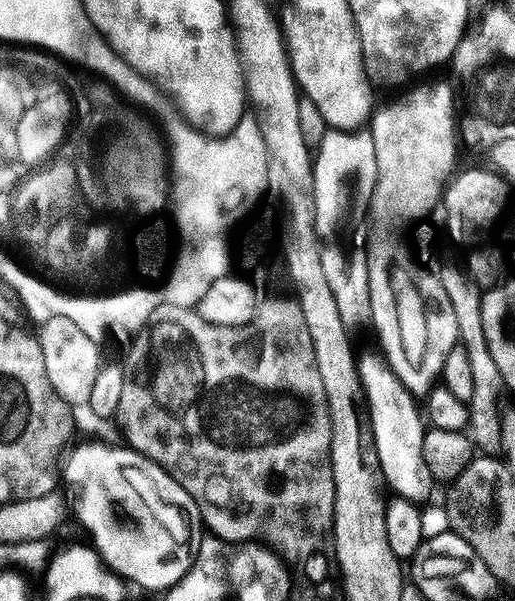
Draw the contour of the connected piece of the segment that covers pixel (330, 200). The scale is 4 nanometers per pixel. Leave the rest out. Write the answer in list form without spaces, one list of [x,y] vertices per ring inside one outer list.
[[[328,130],[319,145],[314,148],[312,162],[314,174],[314,210],[316,211],[316,235],[322,232],[321,241],[335,237],[336,227],[343,220],[359,218],[368,207],[378,176],[377,159],[374,156],[374,138],[368,130]]]

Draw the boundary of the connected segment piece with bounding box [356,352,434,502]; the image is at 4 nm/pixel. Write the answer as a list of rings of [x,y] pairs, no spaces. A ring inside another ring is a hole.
[[[368,352],[356,361],[360,375],[362,400],[366,405],[366,424],[372,430],[372,441],[378,454],[383,483],[393,489],[395,495],[413,502],[424,502],[431,494],[434,481],[430,470],[422,462],[422,438],[426,431],[418,400],[411,396],[409,385],[396,376],[383,355]]]

